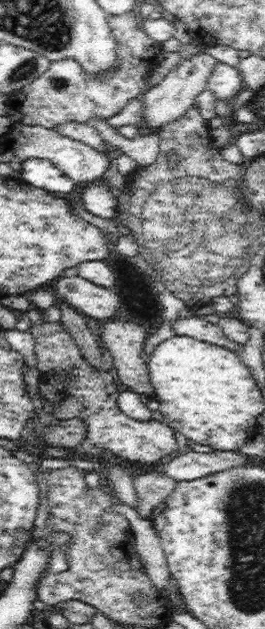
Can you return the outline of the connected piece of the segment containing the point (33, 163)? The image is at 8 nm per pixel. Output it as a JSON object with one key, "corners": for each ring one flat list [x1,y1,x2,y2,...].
{"corners":[[29,158,22,163,21,178,36,188,52,193,72,192,76,182,45,158]]}

